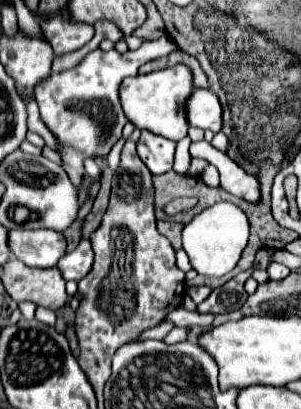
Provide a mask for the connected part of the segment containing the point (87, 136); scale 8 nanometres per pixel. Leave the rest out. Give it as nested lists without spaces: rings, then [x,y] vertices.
[[[162,34],[160,38],[152,42],[144,42],[136,52],[124,52],[118,54],[116,50],[104,52],[94,50],[86,54],[86,58],[70,70],[64,70],[60,74],[48,76],[40,88],[36,88],[34,98],[40,108],[42,122],[48,126],[48,130],[58,140],[58,154],[62,158],[62,168],[68,172],[70,180],[76,184],[76,190],[80,192],[80,206],[86,204],[86,200],[94,200],[100,184],[90,184],[88,188],[82,184],[84,180],[84,160],[86,158],[106,158],[112,146],[122,138],[122,128],[126,124],[126,116],[122,112],[120,100],[118,100],[118,86],[126,76],[136,76],[138,68],[152,60],[166,56],[174,52],[178,46],[172,38]]]

